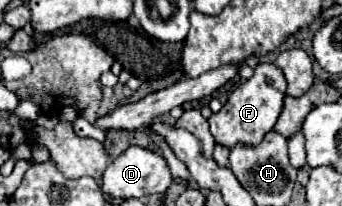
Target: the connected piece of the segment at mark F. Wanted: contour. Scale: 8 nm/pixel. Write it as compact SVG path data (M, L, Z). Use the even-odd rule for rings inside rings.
M259 63L255 67L253 77L243 85L239 85L229 95L227 103L221 107L219 113L207 119L213 139L225 147L233 147L237 141L245 145L257 145L265 137L265 133L269 133L277 123L283 111L285 95L287 95L287 79L283 71L273 63Z

